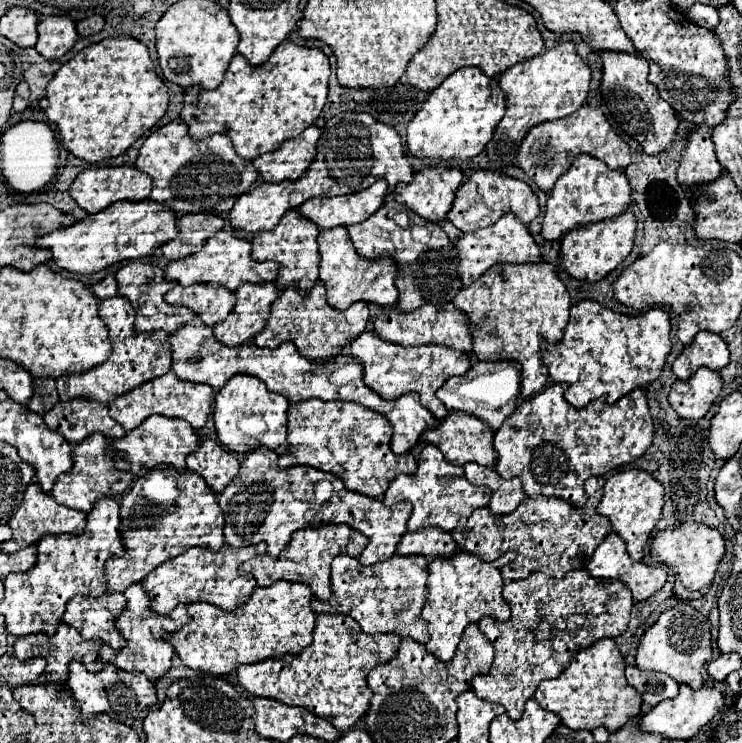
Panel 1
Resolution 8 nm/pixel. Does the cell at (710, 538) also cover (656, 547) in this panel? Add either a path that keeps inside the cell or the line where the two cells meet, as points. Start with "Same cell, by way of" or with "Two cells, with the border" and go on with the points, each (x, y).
Same cell, by way of (683, 551)

